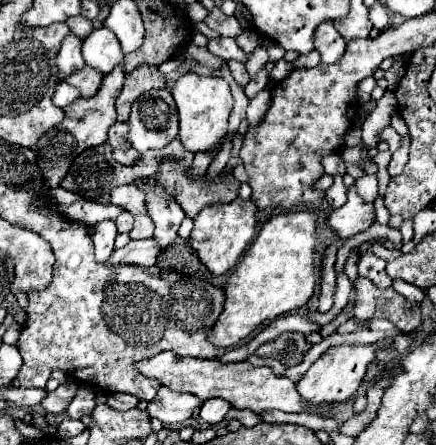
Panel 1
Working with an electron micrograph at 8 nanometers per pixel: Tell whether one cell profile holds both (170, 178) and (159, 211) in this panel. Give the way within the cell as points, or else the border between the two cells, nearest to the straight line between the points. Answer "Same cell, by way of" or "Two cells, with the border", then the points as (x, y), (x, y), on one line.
Two cells, with the border (154, 177), (156, 183), (164, 187), (176, 199), (177, 204), (185, 211), (186, 216)

